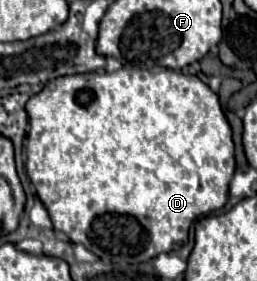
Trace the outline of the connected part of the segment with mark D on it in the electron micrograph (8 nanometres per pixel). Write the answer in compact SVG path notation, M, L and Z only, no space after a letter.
M121 68L117 72L85 72L75 76L61 76L49 80L43 86L43 92L31 96L25 104L25 112L29 118L29 132L27 132L27 176L37 188L37 196L47 208L53 228L63 232L71 242L83 244L89 252L99 256L101 262L147 262L161 252L173 252L179 244L187 240L189 226L203 214L221 210L227 202L229 182L235 172L235 156L233 156L233 140L229 122L221 110L217 94L203 84L197 76L185 76L180 71L169 68L159 68L159 72L145 70L145 68Z

